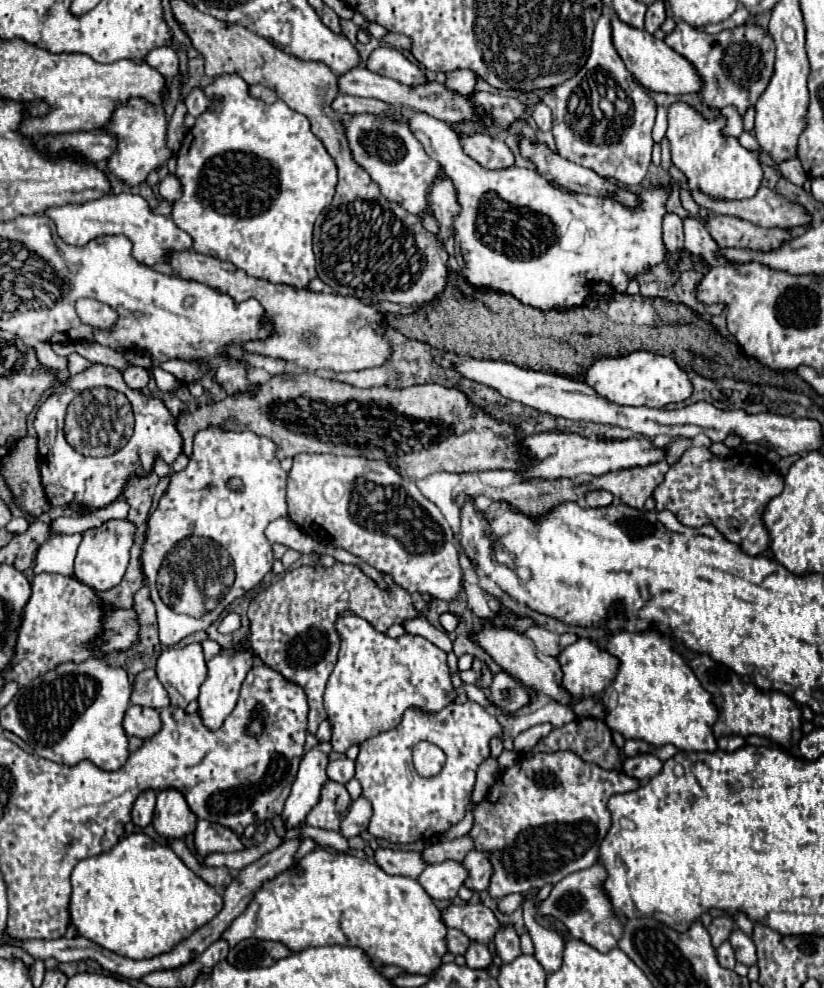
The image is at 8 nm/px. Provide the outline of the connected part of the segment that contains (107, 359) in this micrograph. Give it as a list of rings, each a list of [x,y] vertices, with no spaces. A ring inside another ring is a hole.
[[[75,342],[75,344],[51,344],[53,352],[59,356],[69,356],[71,352],[79,352],[81,356],[85,356],[89,362],[93,364],[103,364],[103,366],[113,366],[117,370],[125,370],[129,366],[127,358],[123,356],[123,352],[105,348],[101,344],[95,342]]]

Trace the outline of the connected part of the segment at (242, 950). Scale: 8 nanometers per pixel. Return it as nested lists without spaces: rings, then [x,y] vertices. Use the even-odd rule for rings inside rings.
[[[247,938],[229,950],[227,960],[231,960],[231,964],[235,964],[237,968],[261,968],[271,966],[273,962],[287,958],[289,954],[291,950],[281,942]]]

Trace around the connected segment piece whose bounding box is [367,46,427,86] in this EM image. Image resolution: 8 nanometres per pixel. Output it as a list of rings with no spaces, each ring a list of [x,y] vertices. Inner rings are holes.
[[[381,46],[381,48],[373,50],[373,54],[367,60],[367,68],[371,72],[395,78],[395,80],[409,84],[409,86],[427,82],[423,70],[417,64],[409,62],[399,50],[389,48],[389,46]]]

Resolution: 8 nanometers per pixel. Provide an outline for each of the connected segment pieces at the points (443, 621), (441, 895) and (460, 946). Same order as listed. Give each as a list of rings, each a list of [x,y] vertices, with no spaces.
[[[445,612],[445,614],[439,616],[439,624],[441,624],[441,628],[445,632],[453,632],[459,626],[459,622],[461,622],[461,618],[457,614],[453,614],[453,612]]]
[[[447,860],[441,864],[429,864],[421,872],[417,882],[433,900],[453,900],[457,896],[457,890],[463,886],[465,878],[467,870],[463,868],[463,864]]]
[[[449,928],[449,932],[447,932],[447,946],[449,946],[449,952],[453,952],[455,956],[457,956],[457,954],[465,954],[467,948],[469,948],[469,944],[471,944],[471,940],[469,940],[467,936],[463,936],[461,930]]]

